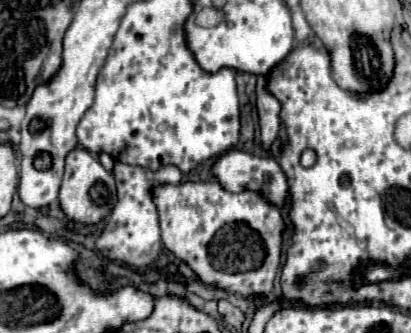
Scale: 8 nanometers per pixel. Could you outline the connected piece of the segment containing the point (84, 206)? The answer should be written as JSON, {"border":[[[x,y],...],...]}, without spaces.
{"border":[[[72,151],[66,157],[66,171],[58,201],[68,219],[78,223],[98,223],[102,217],[110,215],[112,207],[116,205],[114,177],[98,163],[90,151]]]}

